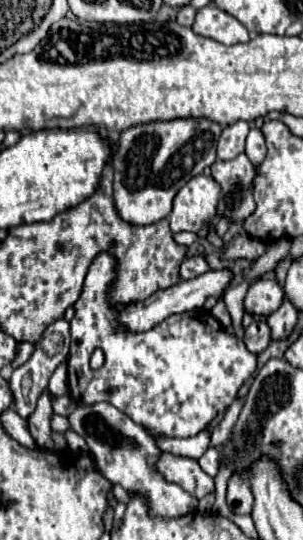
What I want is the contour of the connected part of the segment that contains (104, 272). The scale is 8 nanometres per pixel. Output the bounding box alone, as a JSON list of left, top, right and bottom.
[67,254,257,436]

